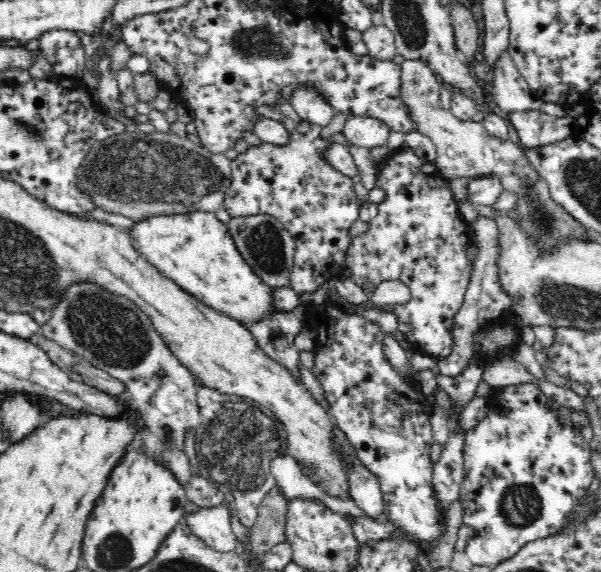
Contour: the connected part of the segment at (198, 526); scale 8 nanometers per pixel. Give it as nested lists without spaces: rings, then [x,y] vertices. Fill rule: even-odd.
[[[226,505],[202,508],[197,514],[185,516],[184,522],[209,547],[229,553],[237,549],[237,537],[233,534]]]

